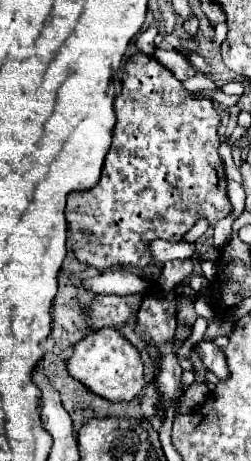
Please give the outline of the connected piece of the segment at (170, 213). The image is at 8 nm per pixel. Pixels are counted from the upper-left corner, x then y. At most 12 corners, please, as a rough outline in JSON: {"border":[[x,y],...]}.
{"border":[[126,61],[98,185],[68,197],[74,257],[154,265],[232,213],[220,115]]}

